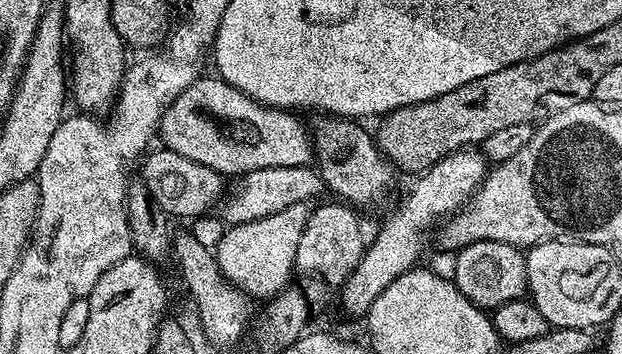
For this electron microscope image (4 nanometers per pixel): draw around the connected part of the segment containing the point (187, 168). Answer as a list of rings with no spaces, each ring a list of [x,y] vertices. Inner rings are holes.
[[[159,147],[156,153],[148,152],[142,165],[141,179],[147,184],[149,195],[172,218],[194,219],[203,214],[210,214],[224,196],[224,174],[213,171],[201,163],[193,163],[193,159],[185,159],[185,155],[177,155],[177,151],[172,149]]]

